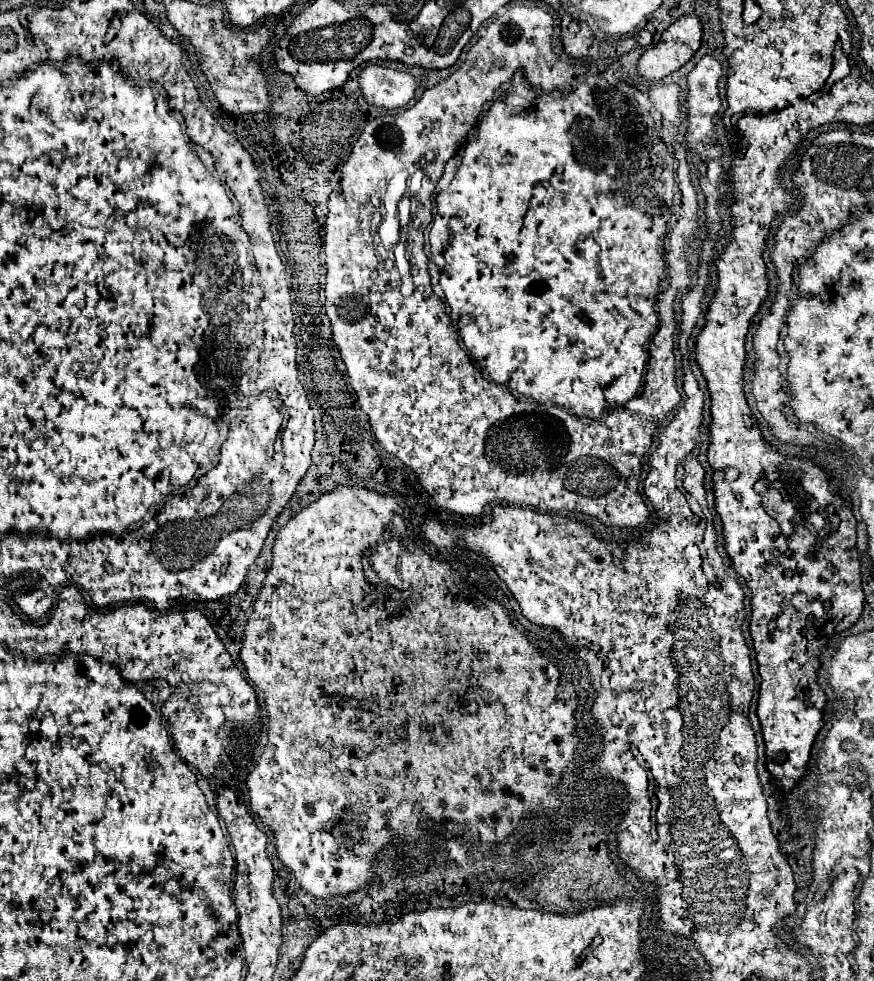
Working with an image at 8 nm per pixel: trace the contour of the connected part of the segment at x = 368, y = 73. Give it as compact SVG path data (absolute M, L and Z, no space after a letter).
M370 62L362 70L362 92L370 104L388 110L406 106L416 92L416 78L404 70Z

